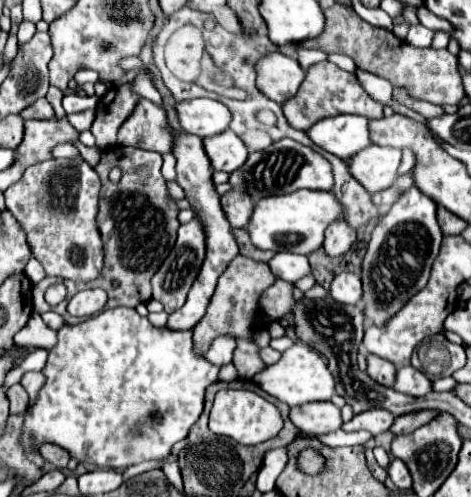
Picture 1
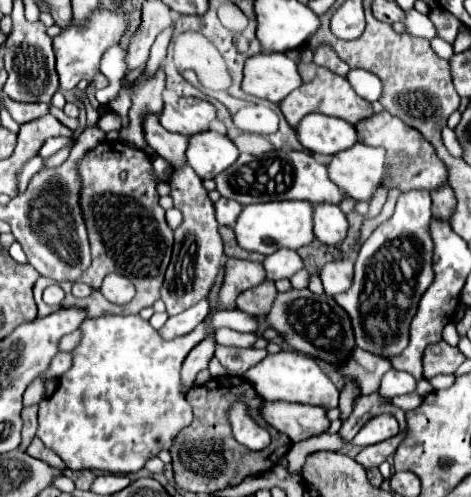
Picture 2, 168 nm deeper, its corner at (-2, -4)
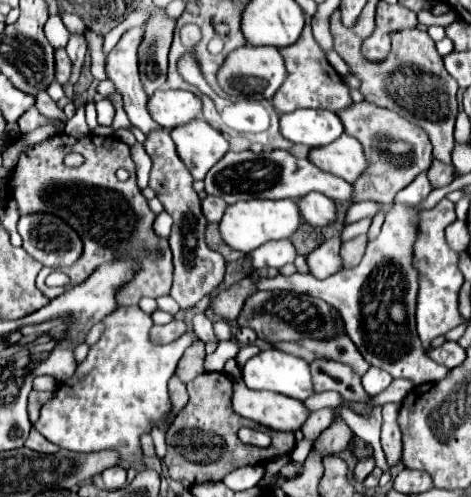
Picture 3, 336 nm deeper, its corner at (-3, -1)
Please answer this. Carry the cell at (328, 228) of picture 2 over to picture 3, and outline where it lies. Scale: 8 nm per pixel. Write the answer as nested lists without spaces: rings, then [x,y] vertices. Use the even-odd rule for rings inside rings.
[[[307,193],[297,199],[301,217],[313,227],[325,227],[335,221],[335,203],[321,193]]]

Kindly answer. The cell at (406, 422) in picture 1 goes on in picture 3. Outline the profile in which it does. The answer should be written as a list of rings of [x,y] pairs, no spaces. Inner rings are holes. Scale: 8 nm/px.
[[[369,457],[369,459],[359,459],[359,461],[357,461],[357,467],[355,467],[355,471],[353,471],[355,481],[363,481],[363,479],[373,471],[373,467],[375,467],[375,459],[373,459],[373,457]]]

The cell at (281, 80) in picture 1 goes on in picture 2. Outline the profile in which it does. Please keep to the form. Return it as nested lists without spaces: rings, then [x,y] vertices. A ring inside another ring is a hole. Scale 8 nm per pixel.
[[[262,52],[246,60],[242,90],[256,98],[282,102],[292,90],[300,88],[298,64],[280,52]]]

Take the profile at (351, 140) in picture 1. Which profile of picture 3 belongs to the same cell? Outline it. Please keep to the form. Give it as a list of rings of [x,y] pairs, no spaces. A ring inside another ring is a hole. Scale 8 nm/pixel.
[[[299,109],[279,117],[279,131],[291,143],[321,147],[341,137],[343,125],[335,113],[317,109]]]

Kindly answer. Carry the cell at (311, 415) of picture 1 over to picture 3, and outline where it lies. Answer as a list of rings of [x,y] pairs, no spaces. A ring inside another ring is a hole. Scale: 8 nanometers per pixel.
[[[241,379],[233,383],[233,411],[275,431],[299,431],[309,411],[297,399],[273,391],[253,391]]]

